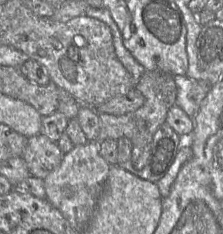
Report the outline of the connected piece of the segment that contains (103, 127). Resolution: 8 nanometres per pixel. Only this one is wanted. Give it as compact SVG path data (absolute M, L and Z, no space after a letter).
M146 70L138 79L134 88L144 96L144 104L137 110L123 115L99 114L100 133L97 141L90 142L100 143L106 139L130 139L132 142L132 165L135 169L141 170L150 158L155 132L163 123L166 123L167 112L175 105L177 88L173 75L160 70Z

